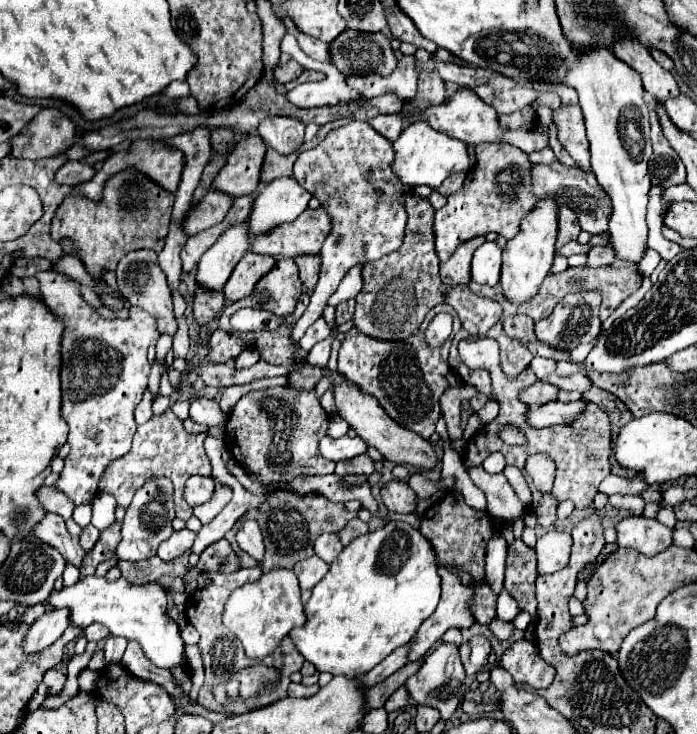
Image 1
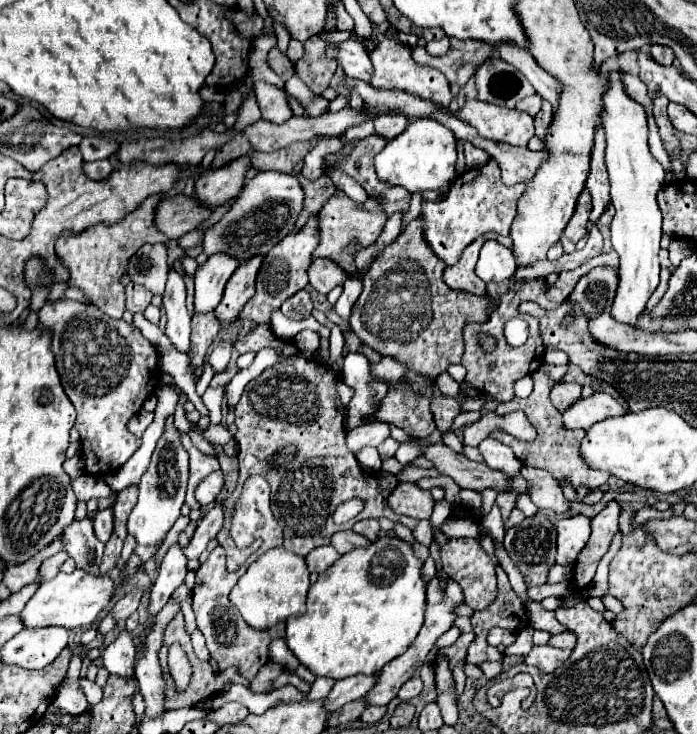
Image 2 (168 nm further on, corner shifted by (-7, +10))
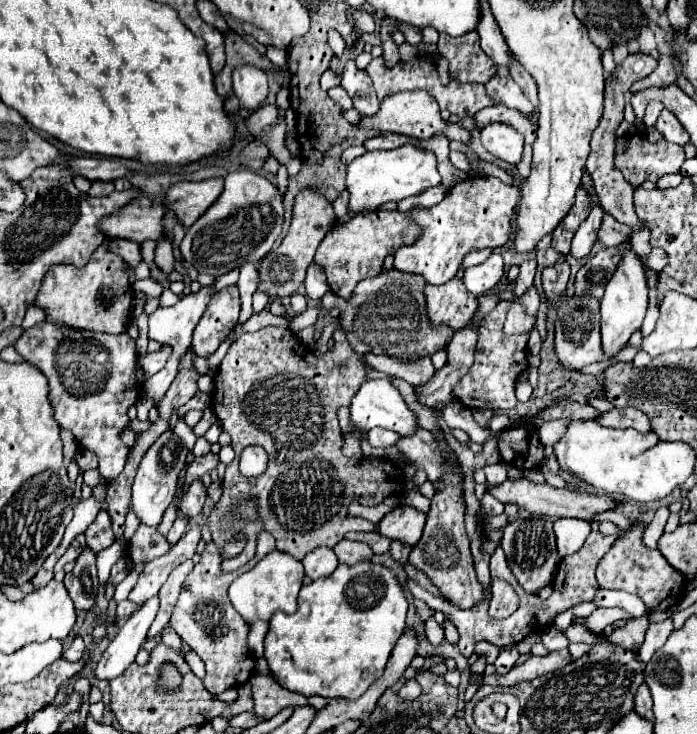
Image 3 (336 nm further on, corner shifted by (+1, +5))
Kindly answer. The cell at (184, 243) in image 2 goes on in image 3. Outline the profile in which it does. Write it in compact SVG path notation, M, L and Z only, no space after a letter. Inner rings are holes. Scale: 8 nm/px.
M160 240L156 246L156 264L164 270L164 272L172 272L174 268L174 256L172 256L172 242L170 240Z

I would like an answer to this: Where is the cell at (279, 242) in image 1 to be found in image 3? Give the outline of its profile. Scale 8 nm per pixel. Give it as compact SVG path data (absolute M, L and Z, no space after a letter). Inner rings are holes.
M376 210L372 214L356 214L346 224L334 222L316 252L316 264L326 272L330 290L342 298L350 298L354 286L368 276L374 276L382 270L384 258L390 250L396 250L402 244L410 244L418 238L418 226L398 210Z

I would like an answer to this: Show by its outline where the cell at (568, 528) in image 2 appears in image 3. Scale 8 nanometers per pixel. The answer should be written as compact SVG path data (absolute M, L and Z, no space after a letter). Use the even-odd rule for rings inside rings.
M560 518L554 522L558 556L566 558L582 548L590 534L590 522L580 518Z

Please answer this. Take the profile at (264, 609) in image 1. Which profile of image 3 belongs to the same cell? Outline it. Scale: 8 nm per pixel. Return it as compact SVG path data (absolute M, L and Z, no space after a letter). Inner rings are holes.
M274 550L274 552L266 554L252 570L248 570L240 578L236 578L230 584L228 596L230 596L230 602L236 608L236 612L246 622L256 622L256 620L268 622L272 618L272 614L278 610L282 610L286 614L296 612L296 598L302 588L302 578L304 578L302 562L288 556L286 552Z

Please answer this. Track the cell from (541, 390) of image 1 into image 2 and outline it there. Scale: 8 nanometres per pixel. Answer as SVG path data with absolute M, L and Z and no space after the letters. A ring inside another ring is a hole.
M556 383L550 393L550 399L554 407L560 413L564 413L568 407L572 407L580 399L580 393L582 393L582 387L578 383Z

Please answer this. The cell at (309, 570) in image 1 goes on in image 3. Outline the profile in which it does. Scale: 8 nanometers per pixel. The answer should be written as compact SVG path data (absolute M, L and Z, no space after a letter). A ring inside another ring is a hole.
M316 548L308 556L302 558L304 570L312 580L318 580L322 576L330 576L334 568L338 566L336 554L330 548Z

